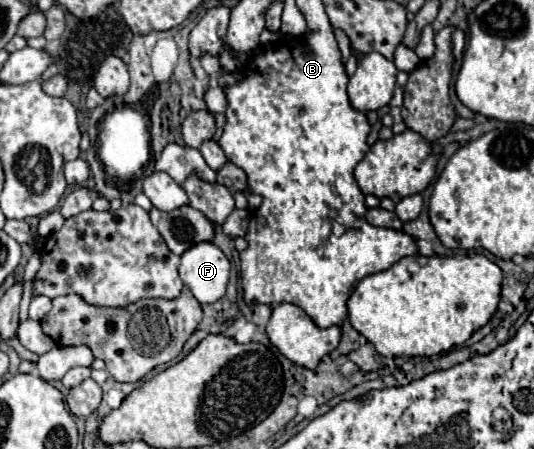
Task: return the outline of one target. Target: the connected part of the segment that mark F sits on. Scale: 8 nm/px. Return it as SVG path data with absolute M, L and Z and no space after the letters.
M208 241L196 243L182 255L180 277L200 303L214 303L226 293L230 261Z

